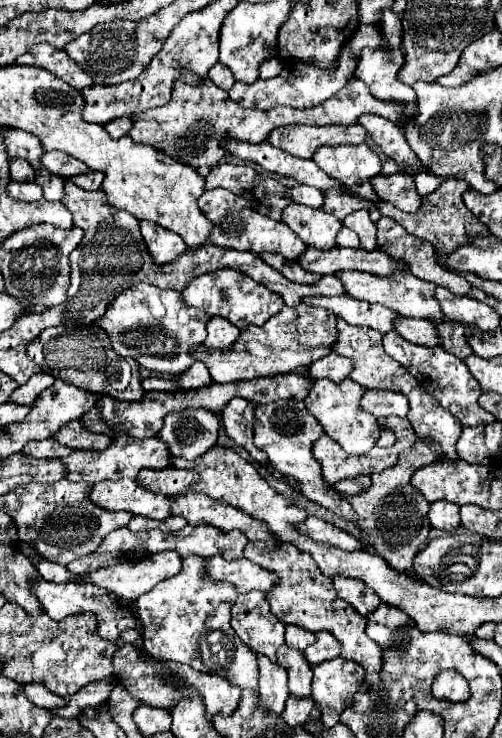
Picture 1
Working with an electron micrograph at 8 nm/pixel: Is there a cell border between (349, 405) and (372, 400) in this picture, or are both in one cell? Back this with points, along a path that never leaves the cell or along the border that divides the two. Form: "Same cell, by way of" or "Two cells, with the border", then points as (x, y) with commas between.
Two cells, with the border (368, 390), (367, 393), (365, 393), (363, 395), (363, 398), (361, 399), (361, 407), (365, 411), (371, 412), (378, 419), (378, 422), (381, 423)

